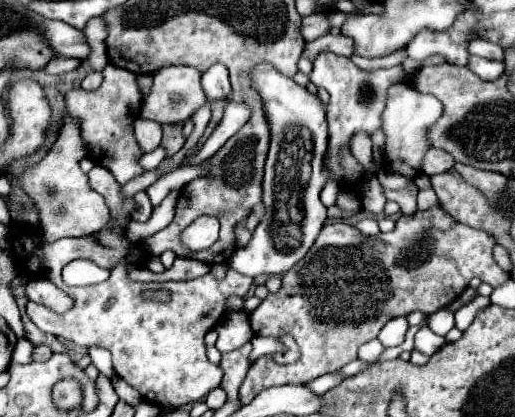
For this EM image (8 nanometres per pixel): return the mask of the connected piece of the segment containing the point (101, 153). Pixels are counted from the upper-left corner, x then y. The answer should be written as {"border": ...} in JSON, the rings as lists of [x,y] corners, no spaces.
{"border":[[[112,63],[102,71],[104,81],[96,91],[84,91],[74,89],[64,95],[66,101],[66,113],[80,121],[82,141],[88,149],[88,159],[92,159],[96,165],[106,167],[118,183],[126,183],[130,179],[136,179],[144,173],[144,169],[138,163],[141,151],[132,129],[132,121],[140,115],[142,107],[142,94],[136,84],[136,74],[116,67]]]}

